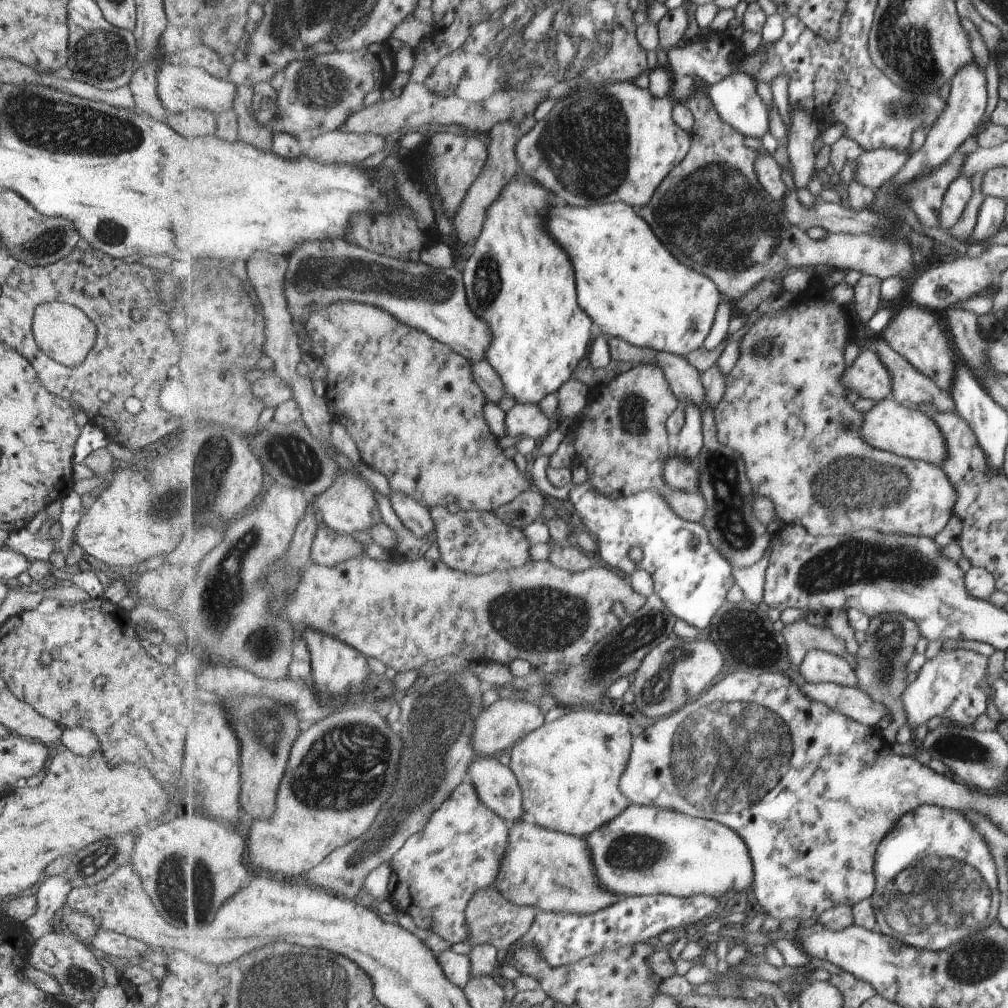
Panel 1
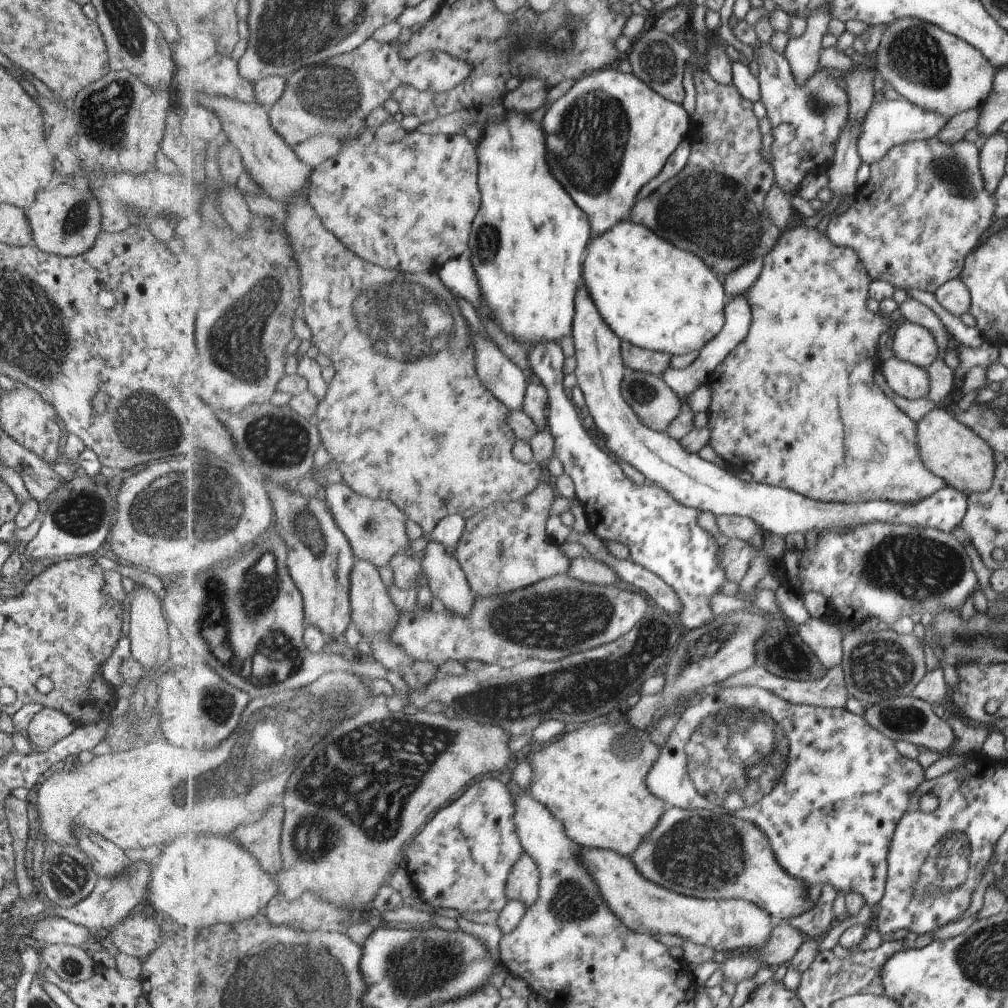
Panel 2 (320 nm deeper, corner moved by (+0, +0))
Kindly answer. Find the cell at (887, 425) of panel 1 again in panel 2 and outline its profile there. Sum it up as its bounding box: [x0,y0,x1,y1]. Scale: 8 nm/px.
[916,407,998,493]

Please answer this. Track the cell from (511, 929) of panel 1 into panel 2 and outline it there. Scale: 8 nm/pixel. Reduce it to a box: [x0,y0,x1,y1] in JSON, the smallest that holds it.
[506,851,540,908]

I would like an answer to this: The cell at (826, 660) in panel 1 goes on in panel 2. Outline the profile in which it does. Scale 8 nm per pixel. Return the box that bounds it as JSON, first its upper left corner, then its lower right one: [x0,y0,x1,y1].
[799,617,852,670]

